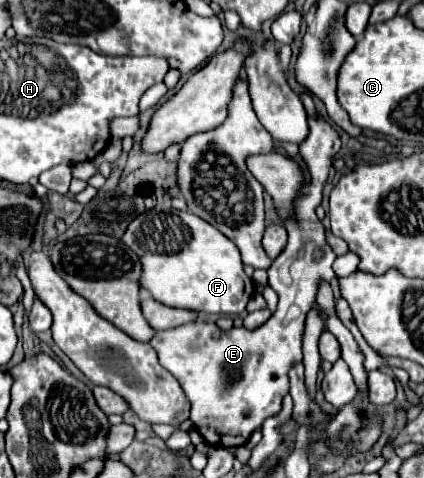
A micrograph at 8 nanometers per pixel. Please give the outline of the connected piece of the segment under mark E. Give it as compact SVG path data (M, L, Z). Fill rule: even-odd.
M309 119L309 127L309 137L299 145L299 155L307 165L309 181L295 199L291 217L285 221L289 241L273 261L273 267L267 271L269 287L279 295L277 311L255 331L247 331L245 327L219 331L215 323L193 321L173 329L157 331L151 339L151 347L157 351L159 365L175 375L175 379L185 389L191 403L189 421L193 421L195 429L207 445L241 447L267 417L281 411L281 399L289 391L289 367L299 363L303 357L301 341L305 331L305 317L315 303L319 283L331 281L335 277L331 265L337 255L327 243L325 227L317 219L315 209L323 201L323 185L329 177L329 169L341 147L341 141L325 119ZM213 435L217 435L219 441L213 441Z

